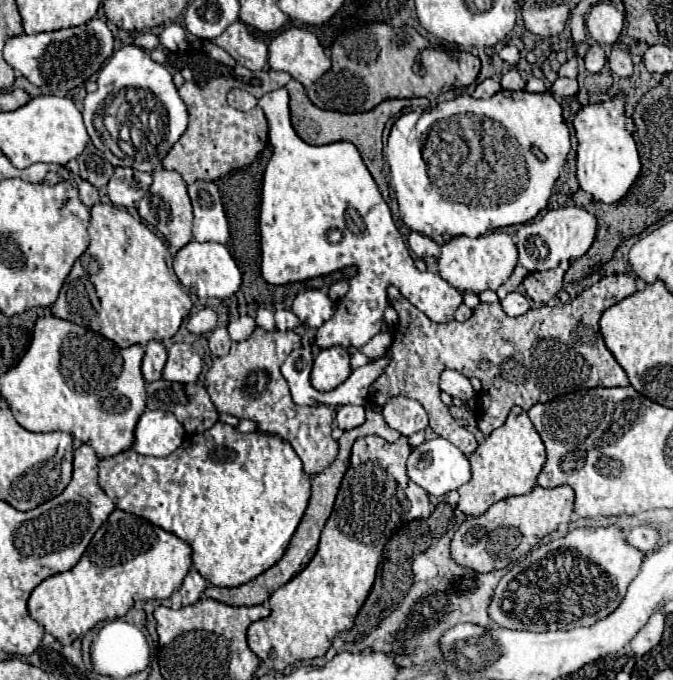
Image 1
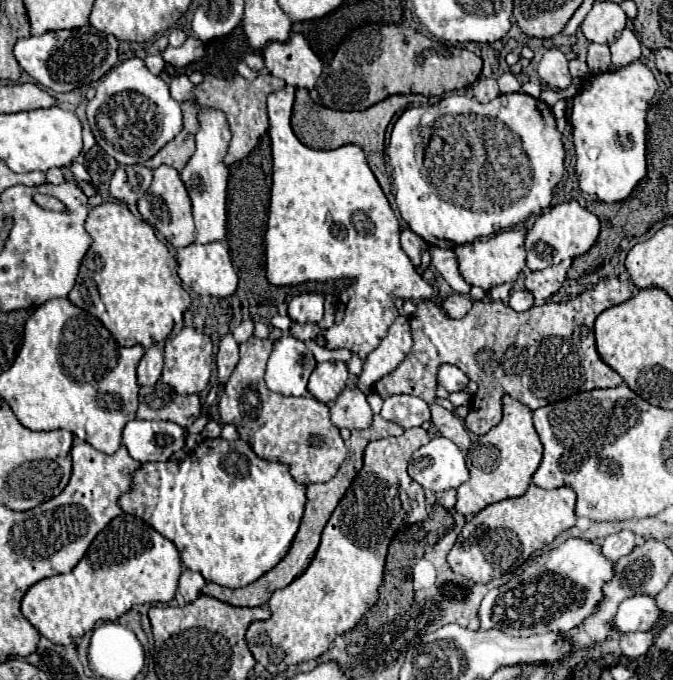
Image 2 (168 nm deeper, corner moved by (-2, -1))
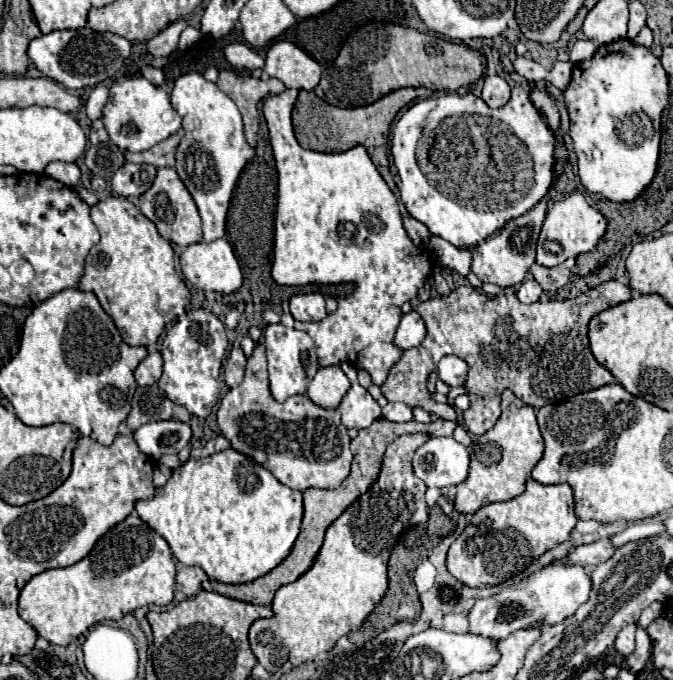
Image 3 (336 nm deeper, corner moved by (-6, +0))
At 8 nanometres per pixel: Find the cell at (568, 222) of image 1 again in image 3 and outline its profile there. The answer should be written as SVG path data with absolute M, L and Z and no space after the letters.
M572 193L570 197L556 201L548 209L548 215L542 225L540 239L538 239L536 263L544 265L544 267L556 267L556 265L564 263L568 257L576 257L580 253L592 251L596 247L596 243L602 239L604 231L606 231L604 215L598 213L596 209L592 209L582 193Z

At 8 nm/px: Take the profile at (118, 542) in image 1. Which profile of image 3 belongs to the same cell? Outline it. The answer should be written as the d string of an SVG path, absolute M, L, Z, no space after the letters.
M134 511L100 537L82 561L34 575L20 591L18 613L46 641L68 645L96 623L118 621L144 605L168 605L174 597L174 577L176 561L168 543Z

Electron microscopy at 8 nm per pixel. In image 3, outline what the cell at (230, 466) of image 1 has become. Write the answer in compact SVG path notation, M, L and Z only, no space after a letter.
M226 449L210 457L189 458L164 487L156 489L154 499L138 501L136 511L142 521L166 539L174 559L180 563L200 565L210 579L220 583L248 583L266 575L290 555L302 521L302 493L282 485L250 457Z

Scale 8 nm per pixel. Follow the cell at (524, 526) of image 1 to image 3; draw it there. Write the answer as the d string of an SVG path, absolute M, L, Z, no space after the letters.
M528 479L522 495L504 503L484 505L472 515L472 521L448 549L446 567L452 577L468 587L500 585L522 573L548 549L568 541L576 521L574 495L568 485L542 485Z

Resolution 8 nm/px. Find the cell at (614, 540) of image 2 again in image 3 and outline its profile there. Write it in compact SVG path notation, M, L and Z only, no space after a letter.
M600 539L600 541L594 541L590 545L580 545L580 547L574 547L566 557L564 557L564 563L566 565L580 565L584 569L588 567L596 567L600 565L602 561L610 559L614 553L614 547L610 545L610 539Z

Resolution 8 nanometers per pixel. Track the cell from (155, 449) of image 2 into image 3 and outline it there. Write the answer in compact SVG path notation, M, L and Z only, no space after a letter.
M156 421L146 423L134 431L134 439L142 453L158 461L166 453L180 453L192 437L192 429L182 421Z

